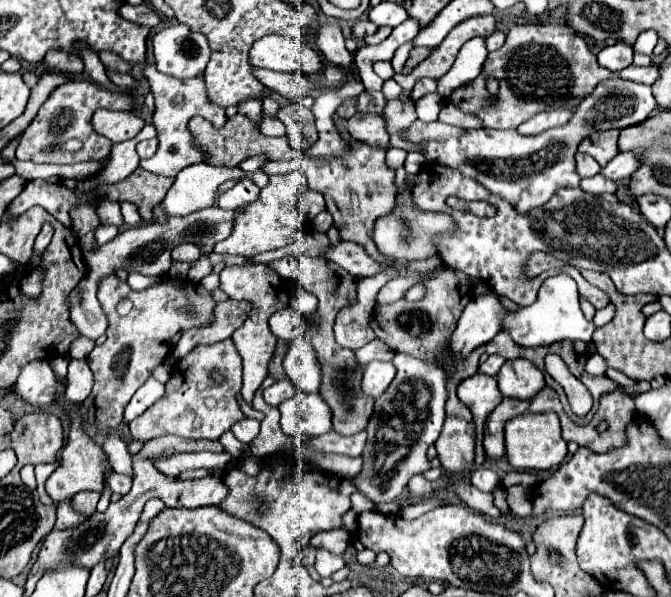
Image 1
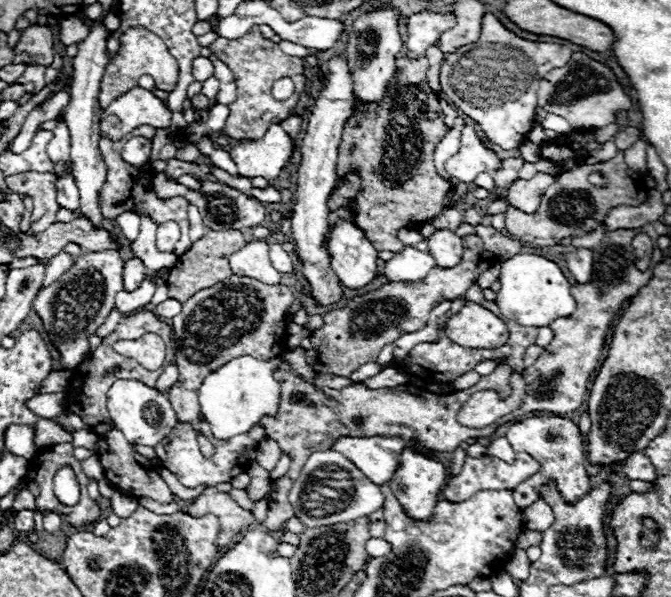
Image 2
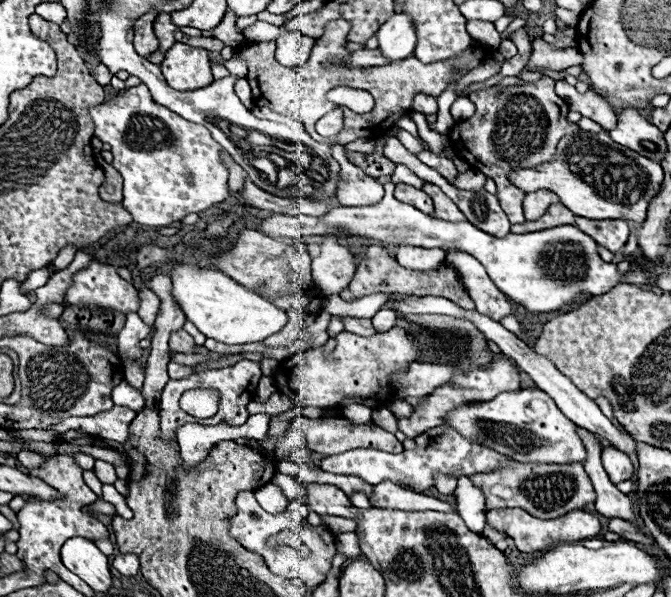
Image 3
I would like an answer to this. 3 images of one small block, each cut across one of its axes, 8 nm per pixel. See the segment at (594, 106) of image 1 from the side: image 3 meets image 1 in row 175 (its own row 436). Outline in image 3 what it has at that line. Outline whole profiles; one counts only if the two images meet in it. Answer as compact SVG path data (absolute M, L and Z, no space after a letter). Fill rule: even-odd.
M526 388L520 392L502 392L490 402L472 402L456 406L444 416L444 424L454 428L464 438L494 448L496 452L510 456L518 462L538 464L574 464L584 460L582 440L576 436L574 422L568 420L554 400L538 388ZM504 424L504 426L494 426ZM512 424L512 426L506 426Z

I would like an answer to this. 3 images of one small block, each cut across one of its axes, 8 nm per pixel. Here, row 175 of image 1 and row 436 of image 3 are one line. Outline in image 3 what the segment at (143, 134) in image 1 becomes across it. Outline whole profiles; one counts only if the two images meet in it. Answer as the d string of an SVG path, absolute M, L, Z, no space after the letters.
M114 406L108 412L100 412L98 416L92 418L68 418L62 420L60 424L52 426L58 432L66 430L80 430L92 436L102 436L102 440L112 440L124 444L130 436L130 422L134 420L136 412L124 406Z

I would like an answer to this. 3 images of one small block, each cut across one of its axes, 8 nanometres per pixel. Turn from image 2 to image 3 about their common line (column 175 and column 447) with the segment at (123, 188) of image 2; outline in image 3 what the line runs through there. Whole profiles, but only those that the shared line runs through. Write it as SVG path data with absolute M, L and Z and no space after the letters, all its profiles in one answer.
M426 182L424 186L422 186L422 190L424 192L428 192L430 196L432 196L432 200L434 200L434 214L432 216L440 216L442 220L448 220L448 222L456 222L456 220L466 220L464 218L464 214L456 208L456 204L452 204L452 200L448 198L448 196L444 196L444 192L436 186L436 184L430 184L430 182Z

